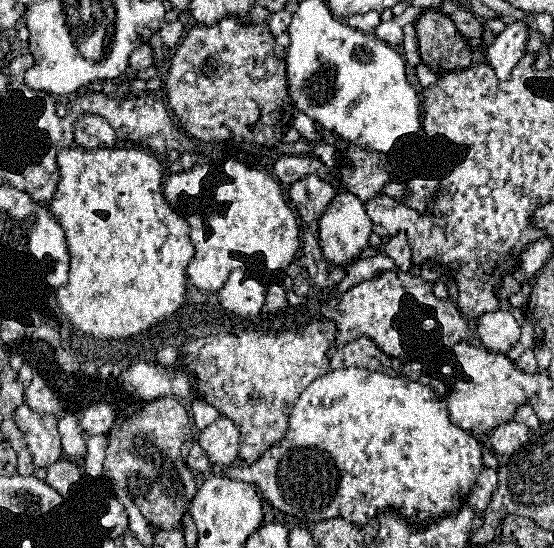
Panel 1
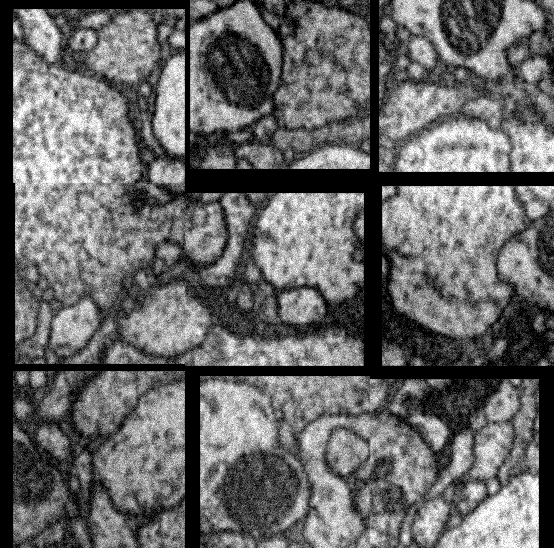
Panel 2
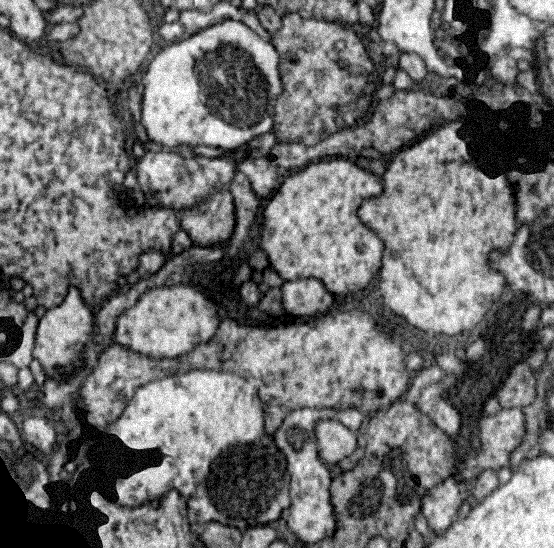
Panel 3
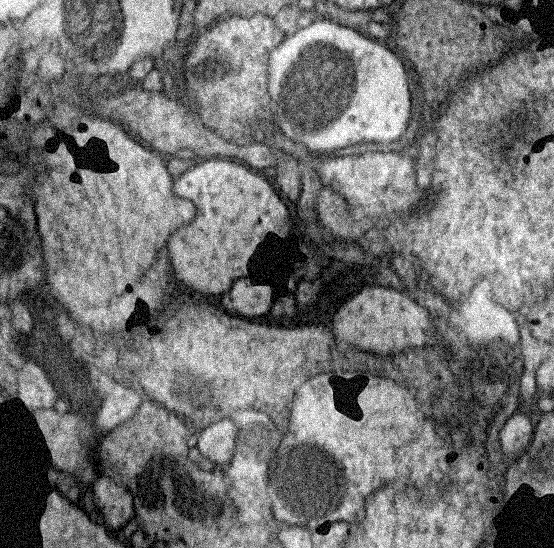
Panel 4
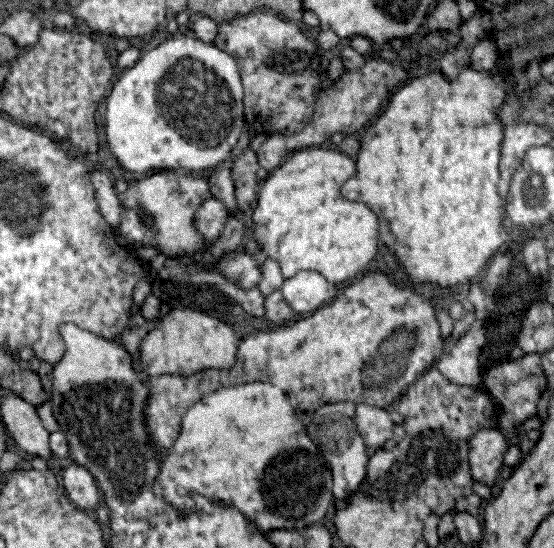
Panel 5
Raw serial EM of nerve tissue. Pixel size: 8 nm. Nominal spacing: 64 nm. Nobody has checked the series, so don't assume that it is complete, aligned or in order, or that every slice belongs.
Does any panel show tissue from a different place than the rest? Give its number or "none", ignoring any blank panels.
none

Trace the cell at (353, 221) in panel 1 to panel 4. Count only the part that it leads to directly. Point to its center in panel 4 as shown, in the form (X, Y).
(332, 211)

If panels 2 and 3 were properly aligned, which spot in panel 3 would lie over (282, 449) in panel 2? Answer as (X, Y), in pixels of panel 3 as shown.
(267, 439)

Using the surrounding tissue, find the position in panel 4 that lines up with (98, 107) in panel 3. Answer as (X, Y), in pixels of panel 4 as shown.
(455, 107)

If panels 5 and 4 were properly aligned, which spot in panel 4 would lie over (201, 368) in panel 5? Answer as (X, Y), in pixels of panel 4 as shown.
(372, 348)

